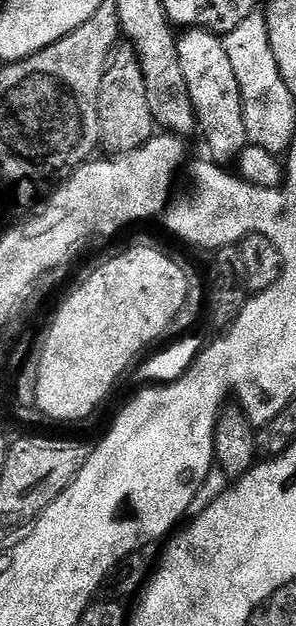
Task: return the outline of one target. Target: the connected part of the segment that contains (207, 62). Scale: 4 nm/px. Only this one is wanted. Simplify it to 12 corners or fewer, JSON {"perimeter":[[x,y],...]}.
{"perimeter":[[188,28],[177,55],[206,156],[230,166],[249,142],[223,37]]}

